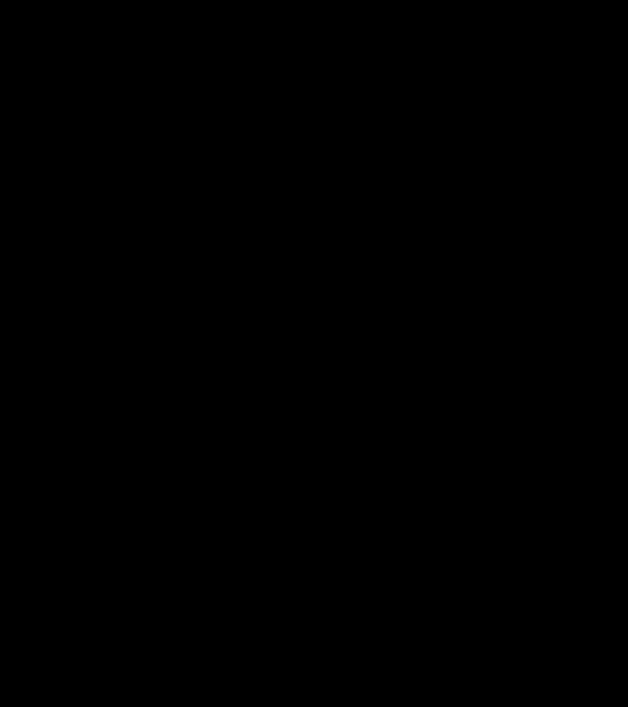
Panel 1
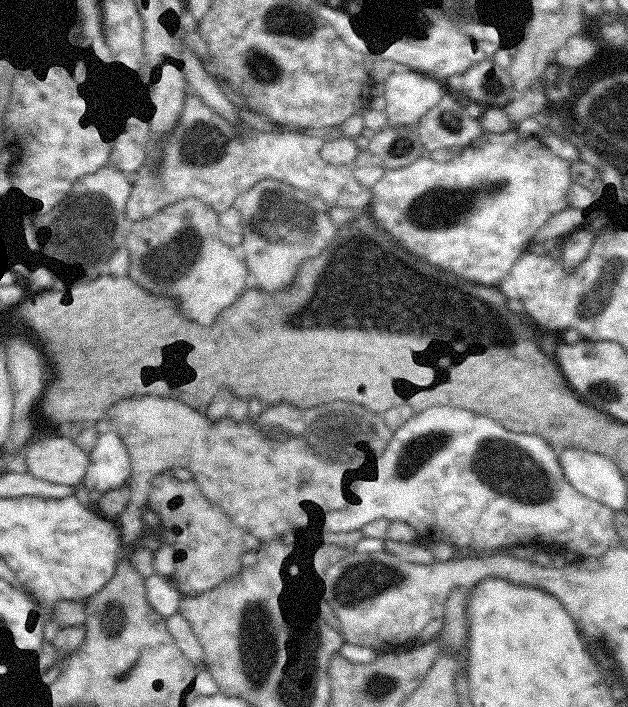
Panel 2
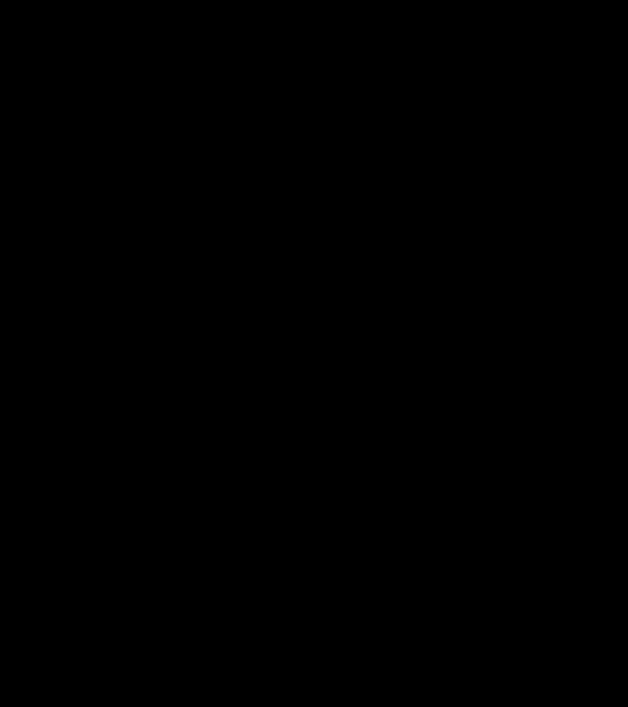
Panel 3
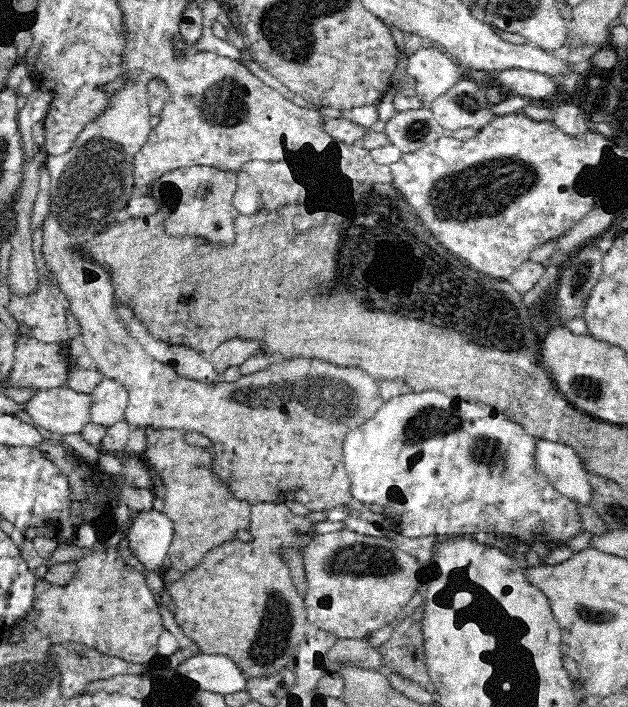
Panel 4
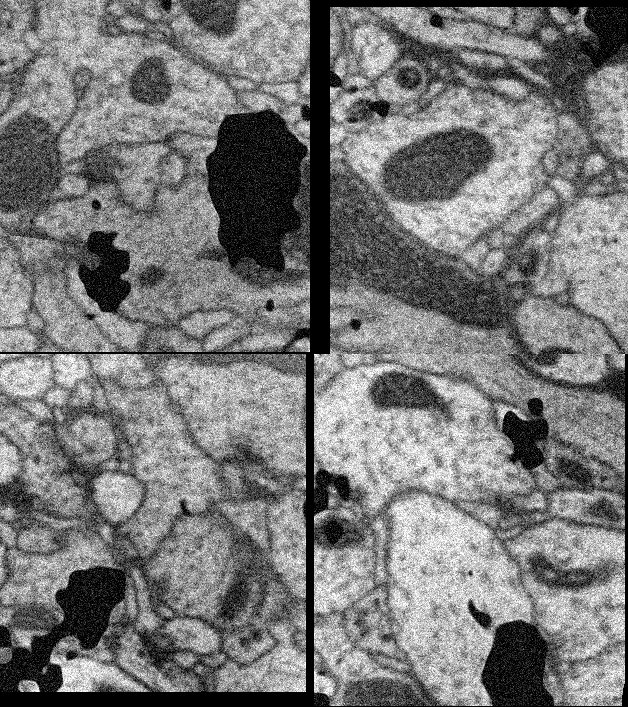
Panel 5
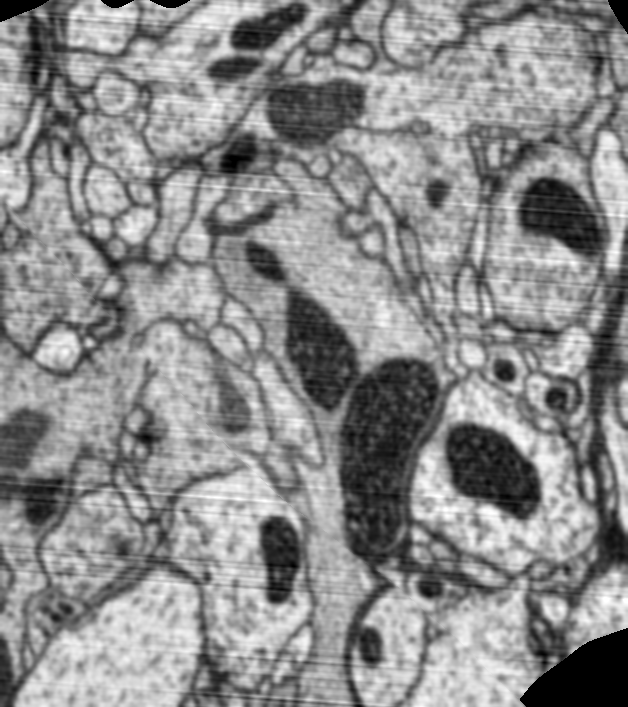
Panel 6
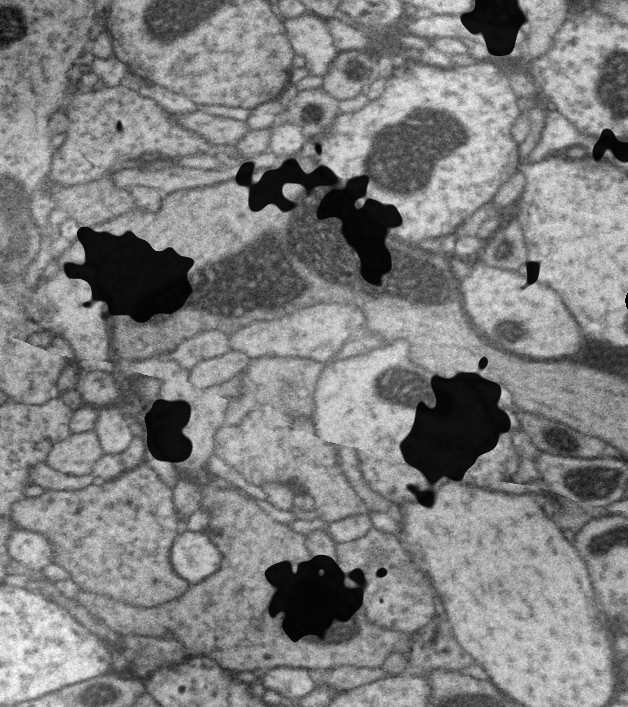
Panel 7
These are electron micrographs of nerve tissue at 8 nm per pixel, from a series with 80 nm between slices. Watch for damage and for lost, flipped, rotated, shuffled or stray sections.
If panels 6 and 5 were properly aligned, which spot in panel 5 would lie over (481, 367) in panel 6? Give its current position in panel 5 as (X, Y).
(345, 130)

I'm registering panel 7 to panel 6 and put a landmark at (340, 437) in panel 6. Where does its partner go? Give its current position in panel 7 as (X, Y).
(334, 290)

